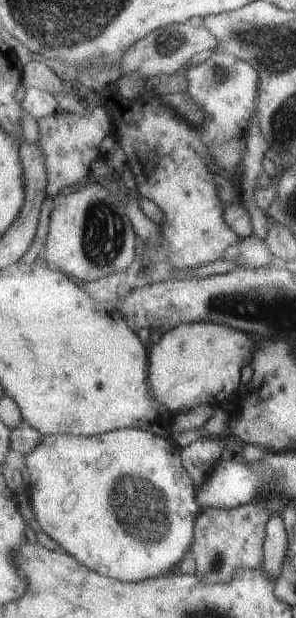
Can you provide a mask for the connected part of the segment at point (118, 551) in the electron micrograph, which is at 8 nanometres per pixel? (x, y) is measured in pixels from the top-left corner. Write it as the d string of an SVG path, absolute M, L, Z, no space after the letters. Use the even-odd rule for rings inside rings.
M119 430L95 437L43 435L41 441L37 451L25 456L25 465L31 473L33 511L47 535L93 571L125 583L137 583L177 570L194 545L194 527L203 508L198 504L194 479L183 465L181 448L172 439L151 431Z

